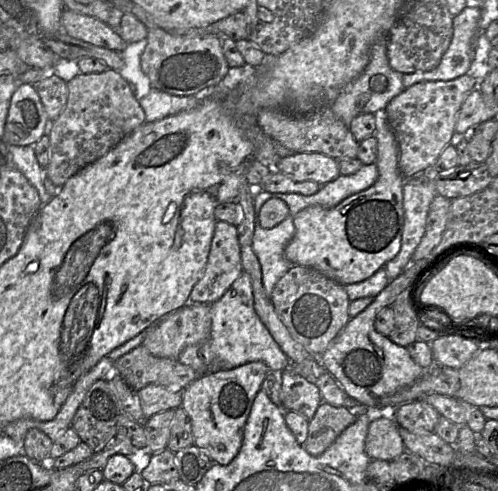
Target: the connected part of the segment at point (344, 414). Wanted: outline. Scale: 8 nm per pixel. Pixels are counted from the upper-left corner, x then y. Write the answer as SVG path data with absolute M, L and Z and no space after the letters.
M322 402L308 423L304 449L311 456L320 456L356 419L357 414L354 411Z

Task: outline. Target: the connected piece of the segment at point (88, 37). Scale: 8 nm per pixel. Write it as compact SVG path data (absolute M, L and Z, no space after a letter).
M64 8L61 16L61 25L69 36L121 52L127 43L117 31L101 20Z

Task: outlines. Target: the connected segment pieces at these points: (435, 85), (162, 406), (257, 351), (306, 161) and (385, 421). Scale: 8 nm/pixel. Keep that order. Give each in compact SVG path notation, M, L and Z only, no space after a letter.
M464 74L448 81L424 81L405 88L383 112L398 145L398 165L405 179L433 169L444 148L457 137L455 125L462 103L476 89L476 79Z
M150 384L138 391L146 419L166 410L175 410L182 405L184 389L170 390L166 386Z
M232 285L218 301L210 304L210 313L212 325L209 339L184 348L178 358L182 364L202 374L232 369L256 361L265 363L271 371L283 371L287 368L290 360L258 314L254 315L251 300L250 306L247 306L241 293L233 290Z
M317 152L294 153L281 157L273 167L296 181L314 181L320 185L335 180L339 175L338 161Z
M388 414L377 415L368 427L365 452L371 460L392 461L405 451L399 426Z

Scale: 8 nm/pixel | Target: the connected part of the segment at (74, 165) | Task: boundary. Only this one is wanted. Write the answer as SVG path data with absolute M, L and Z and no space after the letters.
M108 69L101 73L80 73L67 82L67 88L67 103L58 118L50 122L47 130L50 139L50 162L44 169L46 176L57 187L62 187L71 176L105 155L124 137L146 122L144 110L129 83L118 71Z

